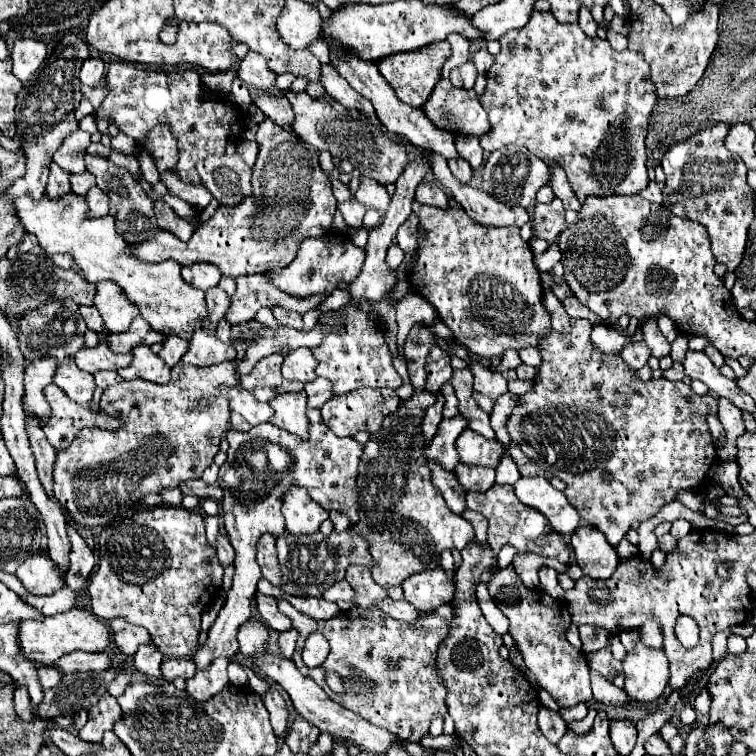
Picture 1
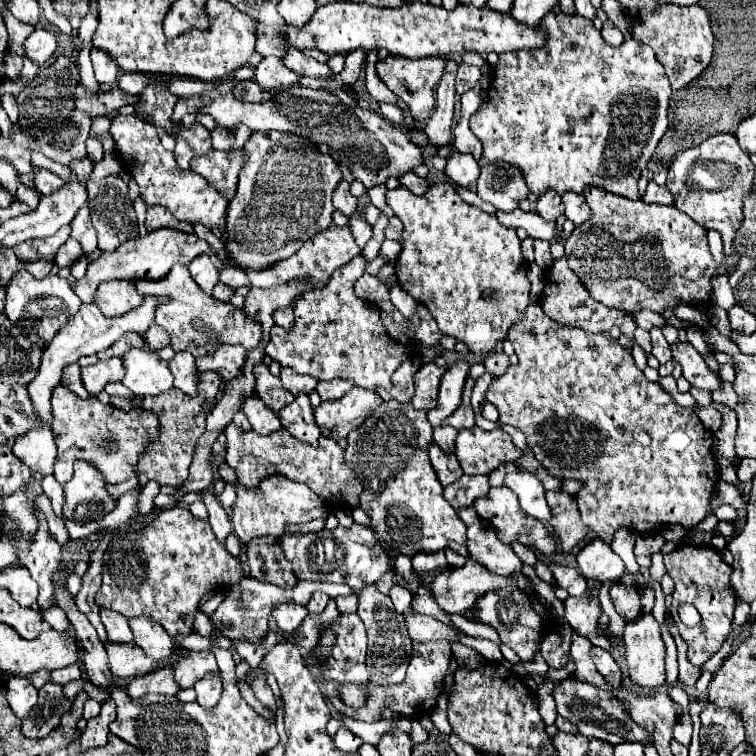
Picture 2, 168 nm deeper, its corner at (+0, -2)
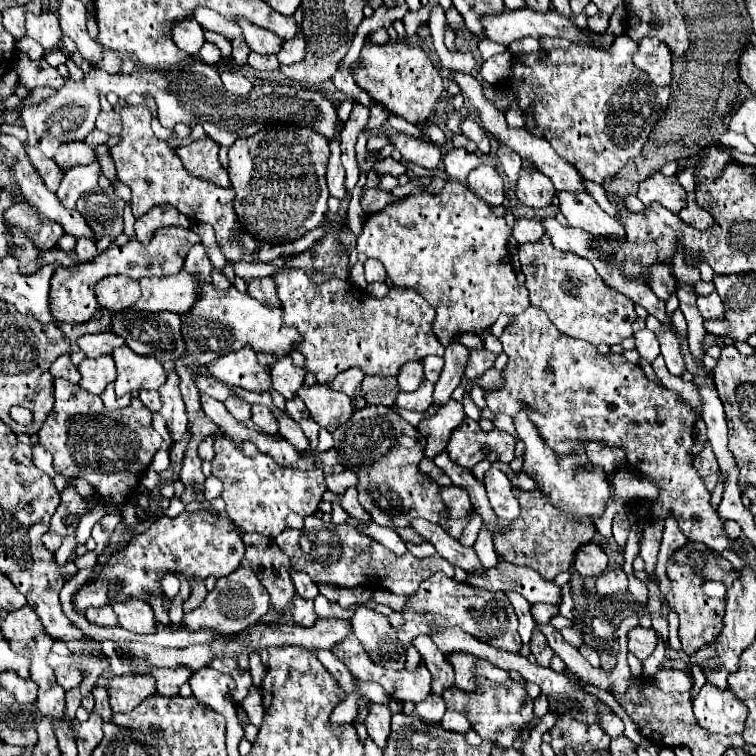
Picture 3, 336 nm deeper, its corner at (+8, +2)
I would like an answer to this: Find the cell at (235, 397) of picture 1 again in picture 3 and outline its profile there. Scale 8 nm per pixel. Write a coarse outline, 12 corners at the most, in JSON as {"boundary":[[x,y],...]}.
{"boundary":[[252,405],[252,421],[262,433],[278,433],[278,423],[264,405]]}

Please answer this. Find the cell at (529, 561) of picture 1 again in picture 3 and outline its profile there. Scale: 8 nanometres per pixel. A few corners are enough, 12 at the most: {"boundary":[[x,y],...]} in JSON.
{"boundary":[[474,677],[476,691],[444,691],[488,743],[510,749],[534,719],[520,681]]}

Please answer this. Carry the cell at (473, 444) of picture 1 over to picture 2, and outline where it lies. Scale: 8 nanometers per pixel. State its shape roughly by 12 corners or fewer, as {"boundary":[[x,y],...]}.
{"boundary":[[472,427],[456,439],[466,475],[490,475],[524,453],[502,431]]}

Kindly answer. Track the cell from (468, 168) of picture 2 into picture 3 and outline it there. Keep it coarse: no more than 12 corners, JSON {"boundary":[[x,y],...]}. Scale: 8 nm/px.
{"boundary":[[450,149],[442,161],[448,177],[466,181],[482,163],[464,149]]}

